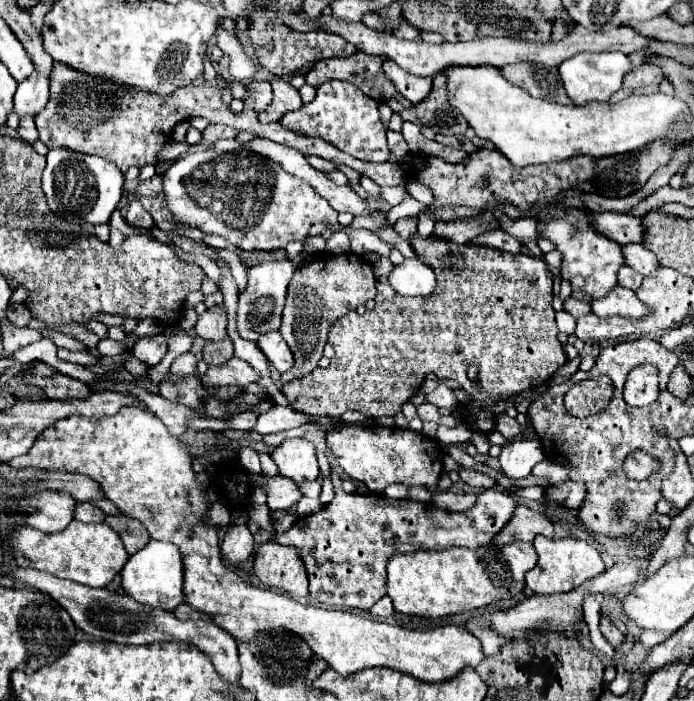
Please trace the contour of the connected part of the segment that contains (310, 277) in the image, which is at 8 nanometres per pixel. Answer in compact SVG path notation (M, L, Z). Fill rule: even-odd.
M322 254L308 266L304 266L300 272L296 272L288 286L280 328L282 338L286 340L286 344L294 354L294 366L286 374L282 374L280 378L282 386L312 372L318 366L318 360L322 358L326 336L334 320L348 314L350 310L356 310L360 304L366 304L374 296L376 296L376 278L372 272L372 264L356 254L340 254L340 256Z

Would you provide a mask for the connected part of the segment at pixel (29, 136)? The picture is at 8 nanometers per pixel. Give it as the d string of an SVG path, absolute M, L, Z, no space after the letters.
M22 116L20 118L20 124L18 124L18 134L28 142L32 144L36 138L38 138L38 132L36 132L36 124L34 124L34 116Z

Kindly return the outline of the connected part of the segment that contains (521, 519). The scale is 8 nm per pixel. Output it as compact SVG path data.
M516 506L514 516L508 520L506 528L502 528L502 532L498 532L498 536L494 536L494 544L502 546L502 544L510 544L514 540L524 540L524 542L532 542L534 536L546 536L552 538L554 536L554 524L546 514L534 512L526 506Z

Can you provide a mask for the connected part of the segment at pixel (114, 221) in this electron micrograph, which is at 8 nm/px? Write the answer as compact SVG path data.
M116 209L111 216L110 226L111 228L118 228L118 230L120 230L125 237L135 234L135 232L132 232L132 230L128 228L125 219L121 216L121 213L118 209Z

